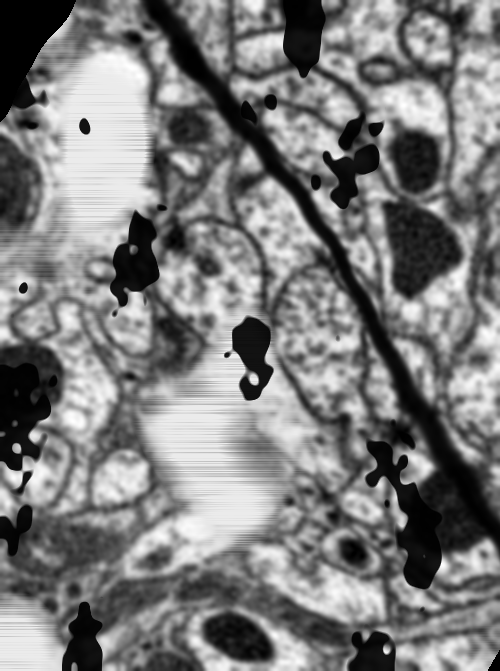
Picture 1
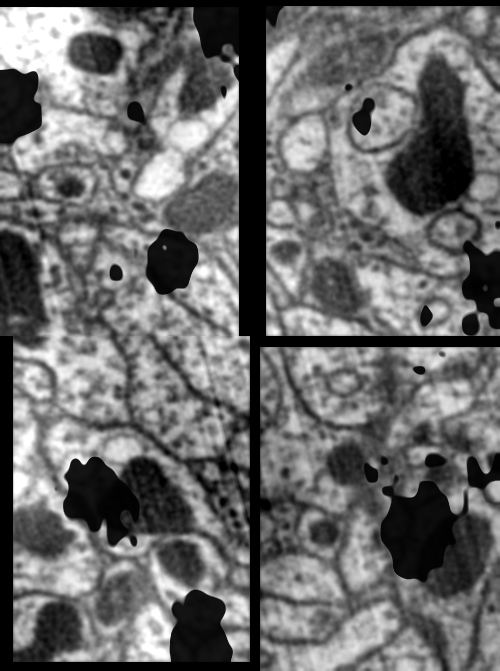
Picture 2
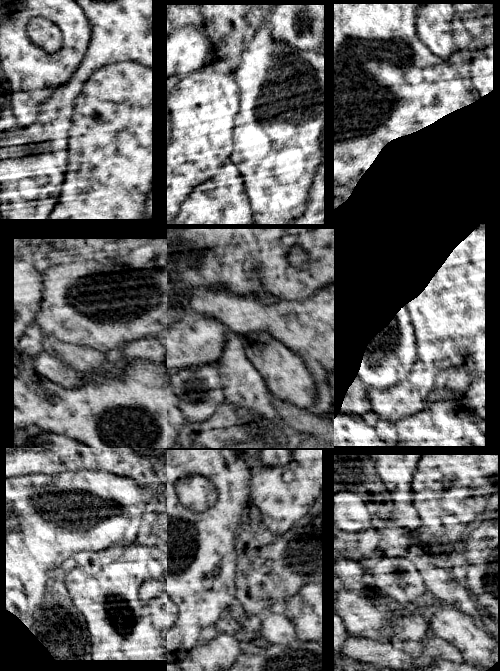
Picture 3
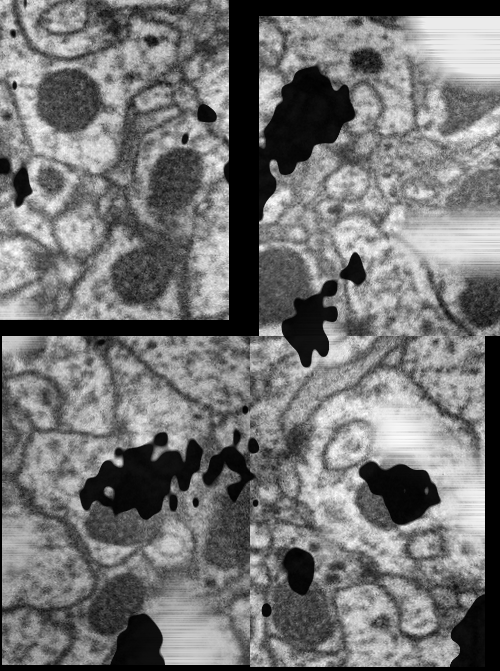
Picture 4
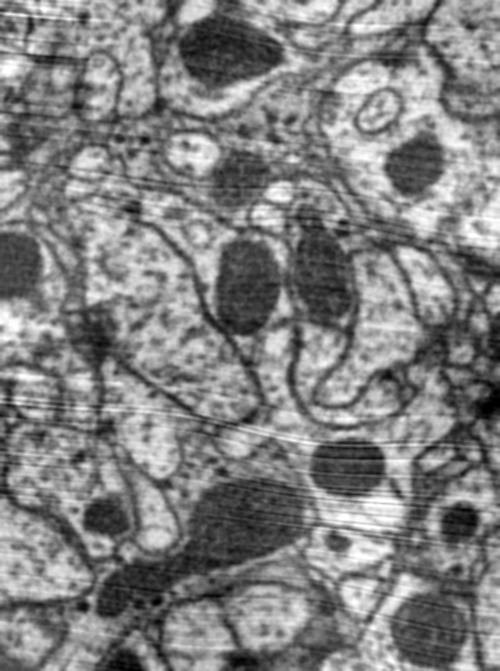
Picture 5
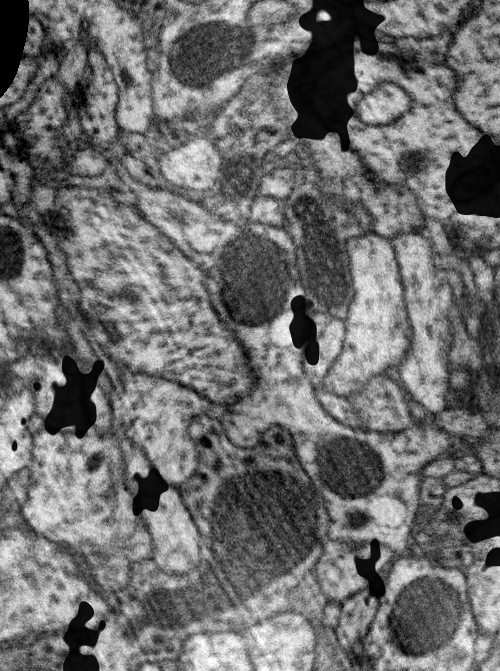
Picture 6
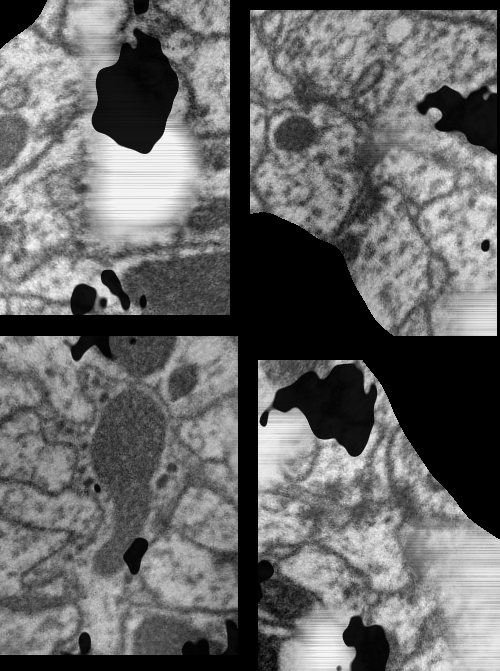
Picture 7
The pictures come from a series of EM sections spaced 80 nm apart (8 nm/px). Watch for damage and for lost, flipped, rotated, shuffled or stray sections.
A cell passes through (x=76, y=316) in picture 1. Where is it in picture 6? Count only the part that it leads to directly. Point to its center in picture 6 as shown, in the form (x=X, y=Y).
(x=427, y=153)

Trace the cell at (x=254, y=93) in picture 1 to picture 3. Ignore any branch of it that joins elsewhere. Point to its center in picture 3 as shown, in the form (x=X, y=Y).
(x=286, y=373)

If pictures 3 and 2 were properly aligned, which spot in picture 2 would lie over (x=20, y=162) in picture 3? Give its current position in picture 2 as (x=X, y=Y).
(x=228, y=282)

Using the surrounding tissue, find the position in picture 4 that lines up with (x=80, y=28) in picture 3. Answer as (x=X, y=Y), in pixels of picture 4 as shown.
(x=43, y=47)

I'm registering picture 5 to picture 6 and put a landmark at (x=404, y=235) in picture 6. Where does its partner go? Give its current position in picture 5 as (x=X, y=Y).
(x=410, y=250)

